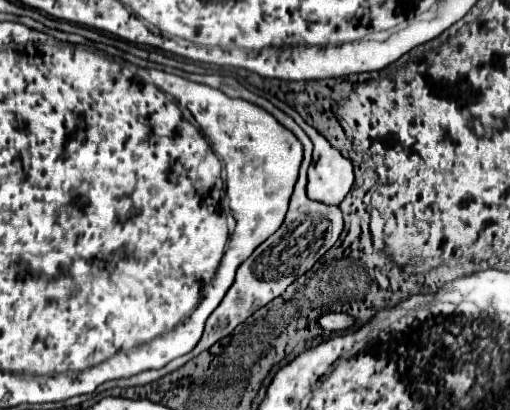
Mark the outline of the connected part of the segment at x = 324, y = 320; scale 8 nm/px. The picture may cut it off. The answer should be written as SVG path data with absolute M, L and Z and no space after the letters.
M330 312L330 314L324 314L318 318L318 324L322 326L322 330L326 332L344 332L344 330L350 330L356 320L350 316L350 314L338 314L338 312Z

